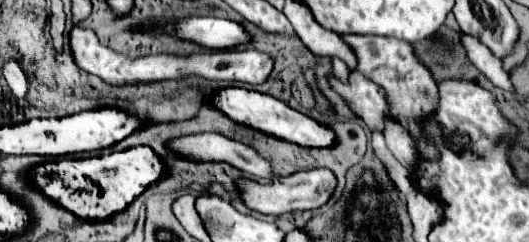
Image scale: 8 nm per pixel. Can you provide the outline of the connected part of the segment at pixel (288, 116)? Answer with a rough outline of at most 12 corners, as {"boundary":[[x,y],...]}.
{"boundary":[[226,88],[212,104],[236,122],[304,148],[334,148],[330,126],[282,100]]}

